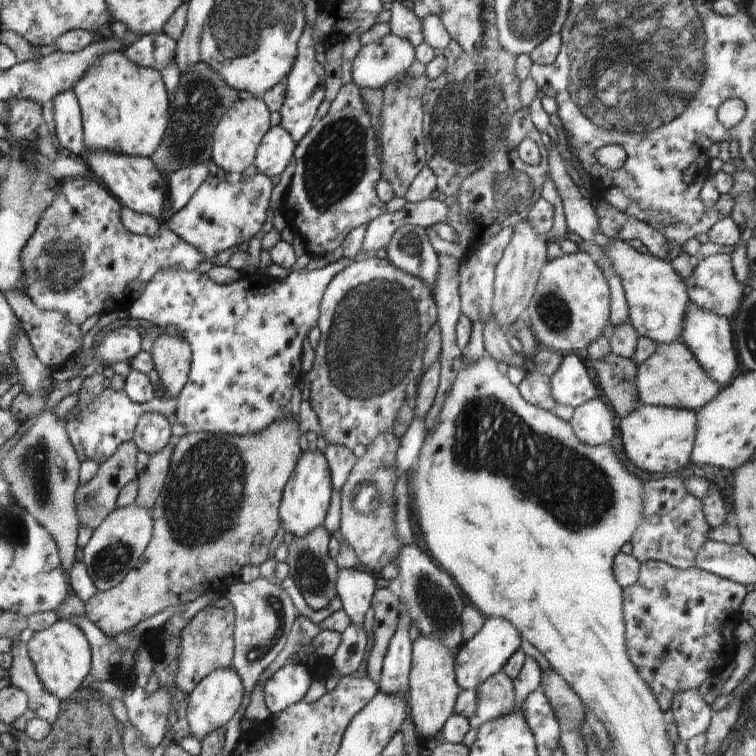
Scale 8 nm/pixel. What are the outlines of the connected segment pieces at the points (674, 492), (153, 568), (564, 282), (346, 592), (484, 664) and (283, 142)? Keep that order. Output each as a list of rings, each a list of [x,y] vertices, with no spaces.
[[[686,473],[644,483],[642,521],[631,539],[632,555],[641,564],[650,561],[664,562],[680,570],[696,567],[696,554],[708,542],[711,527],[704,516],[702,500],[697,500],[684,486]]]
[[[287,406],[282,412],[282,415],[279,415],[270,426],[252,435],[237,436],[236,434],[228,435],[223,433],[192,432],[177,438],[177,444],[174,446],[174,452],[172,452],[172,460],[170,460],[170,472],[166,478],[166,482],[164,482],[164,487],[158,496],[158,500],[156,500],[152,509],[154,530],[152,540],[150,540],[146,551],[142,554],[135,568],[132,568],[132,570],[126,574],[126,577],[118,586],[114,586],[114,588],[108,591],[96,592],[94,598],[84,606],[86,617],[91,622],[94,622],[108,638],[114,640],[118,634],[134,630],[140,622],[155,616],[162,612],[162,610],[166,610],[168,606],[178,606],[184,601],[194,601],[196,598],[200,598],[202,594],[211,592],[210,590],[212,590],[212,588],[228,588],[230,584],[236,584],[236,582],[241,581],[240,570],[243,567],[248,564],[260,566],[269,559],[269,545],[281,527],[279,508],[282,502],[284,486],[286,486],[286,482],[292,478],[292,472],[296,470],[296,464],[298,464],[300,454],[303,452],[299,444],[299,440],[302,436],[302,432],[299,430],[300,422],[296,423],[296,419],[290,409],[290,406]]]
[[[586,252],[558,256],[541,269],[525,319],[536,340],[562,354],[584,350],[603,334],[610,315],[610,292],[596,262]]]
[[[338,570],[336,592],[342,601],[342,609],[352,624],[369,626],[372,598],[376,592],[376,578],[362,570]]]
[[[486,617],[484,626],[474,638],[462,644],[456,655],[455,678],[461,690],[477,689],[488,678],[496,675],[510,660],[512,654],[521,649],[522,638],[508,620],[500,617]]]
[[[272,126],[256,150],[253,165],[259,176],[271,179],[282,175],[294,157],[296,146],[292,136],[282,126]]]

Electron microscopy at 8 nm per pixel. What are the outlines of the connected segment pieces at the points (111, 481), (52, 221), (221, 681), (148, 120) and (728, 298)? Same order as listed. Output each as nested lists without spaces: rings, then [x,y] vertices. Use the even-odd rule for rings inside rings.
[[[133,440],[122,442],[110,458],[100,463],[100,469],[94,475],[94,478],[84,484],[80,484],[79,491],[75,493],[76,498],[80,498],[80,502],[76,502],[76,512],[84,526],[90,526],[93,530],[96,530],[108,518],[108,514],[115,510],[118,494],[120,494],[126,484],[137,478],[136,462],[138,452]]]
[[[74,178],[66,182],[58,190],[54,202],[44,212],[35,229],[36,236],[28,240],[28,248],[24,248],[24,293],[41,310],[60,312],[64,318],[81,326],[87,318],[104,313],[118,312],[127,314],[132,303],[140,299],[143,288],[136,286],[140,282],[141,270],[154,260],[154,270],[195,271],[201,262],[208,260],[208,256],[200,253],[198,248],[187,244],[178,234],[169,230],[164,224],[160,227],[158,236],[134,235],[122,225],[120,212],[123,205],[111,195],[109,190],[96,180]]]
[[[216,668],[210,672],[204,680],[196,684],[196,688],[189,695],[186,704],[186,718],[190,736],[197,738],[200,742],[216,728],[226,727],[242,704],[245,689],[243,688],[240,676],[230,668]]]
[[[106,52],[75,85],[83,123],[84,148],[150,157],[168,128],[170,104],[162,74],[130,62],[123,52]]]
[[[710,252],[704,260],[699,262],[693,274],[684,278],[684,282],[692,304],[729,320],[734,318],[744,298],[743,289],[745,286],[736,280],[732,269],[731,256],[728,254]]]

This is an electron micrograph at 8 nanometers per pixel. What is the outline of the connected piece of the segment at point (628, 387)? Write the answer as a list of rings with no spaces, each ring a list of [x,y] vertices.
[[[610,352],[605,358],[592,361],[604,396],[620,419],[640,406],[636,390],[637,365],[630,358]]]

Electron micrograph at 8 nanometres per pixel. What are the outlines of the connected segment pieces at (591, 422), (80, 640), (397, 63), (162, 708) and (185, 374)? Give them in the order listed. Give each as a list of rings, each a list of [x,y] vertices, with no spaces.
[[[598,397],[576,408],[569,423],[582,443],[608,445],[614,438],[614,416]]]
[[[58,619],[52,627],[34,633],[26,646],[36,673],[47,692],[62,701],[68,700],[73,692],[83,686],[92,668],[92,650],[84,632],[77,625]]]
[[[392,35],[362,45],[352,62],[352,79],[360,89],[383,89],[396,76],[405,75],[416,61],[416,47],[410,40]]]
[[[134,685],[123,699],[124,711],[134,728],[140,730],[142,742],[148,748],[160,745],[168,731],[168,714],[172,708],[172,694],[162,686],[153,694]]]
[[[160,334],[154,340],[151,358],[160,376],[161,394],[177,398],[188,382],[192,350],[182,336]]]

